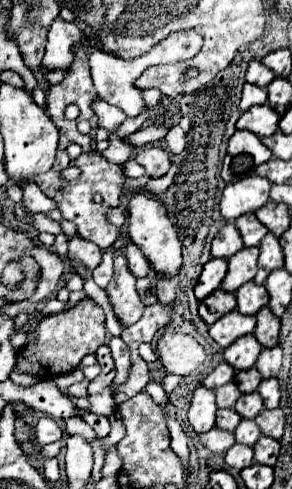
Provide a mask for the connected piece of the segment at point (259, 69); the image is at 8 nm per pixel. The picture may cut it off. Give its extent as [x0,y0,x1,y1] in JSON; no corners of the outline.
[246,59,276,87]

